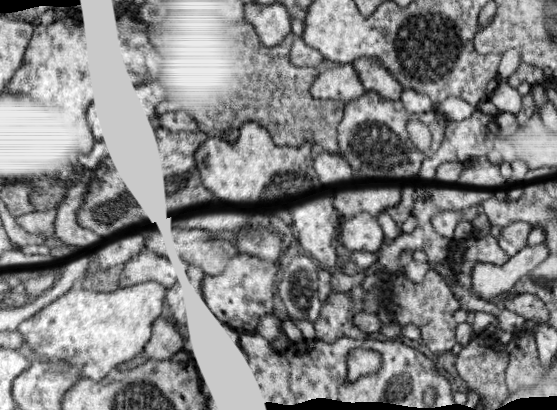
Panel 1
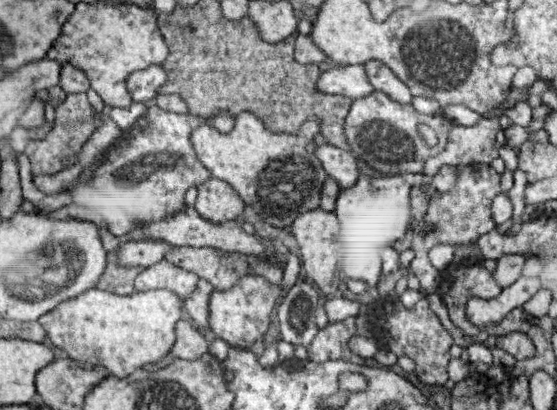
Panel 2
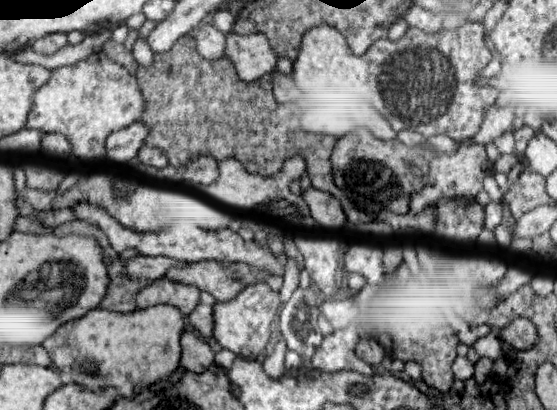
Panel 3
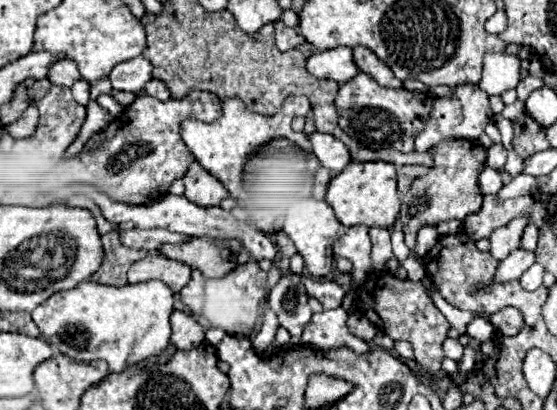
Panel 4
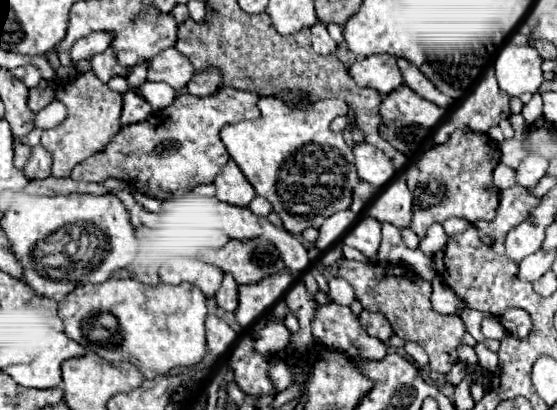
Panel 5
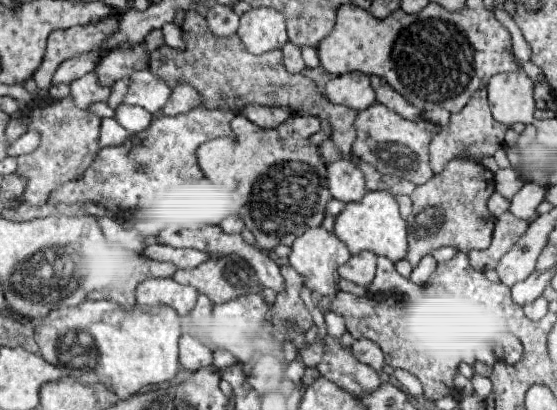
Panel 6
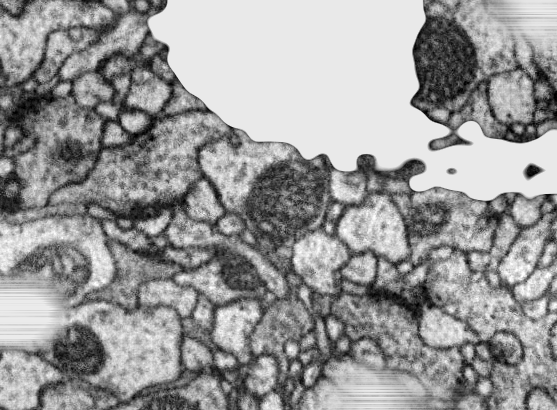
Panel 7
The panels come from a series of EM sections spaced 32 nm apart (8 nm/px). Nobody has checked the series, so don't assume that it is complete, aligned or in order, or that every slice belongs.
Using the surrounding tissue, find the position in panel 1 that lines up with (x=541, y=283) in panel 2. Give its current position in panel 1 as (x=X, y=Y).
(x=550, y=247)

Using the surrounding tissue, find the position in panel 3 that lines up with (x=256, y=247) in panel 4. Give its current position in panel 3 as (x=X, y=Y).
(x=265, y=268)

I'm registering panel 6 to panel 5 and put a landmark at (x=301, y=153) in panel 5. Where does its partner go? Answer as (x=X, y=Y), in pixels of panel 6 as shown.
(x=274, y=170)

